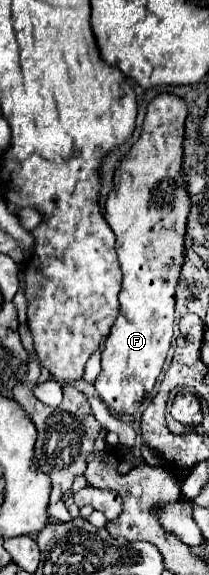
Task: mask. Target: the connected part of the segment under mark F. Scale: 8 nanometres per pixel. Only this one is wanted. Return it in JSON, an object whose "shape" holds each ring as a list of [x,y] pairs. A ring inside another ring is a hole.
{"shape":[[[161,93],[147,105],[137,143],[119,161],[113,189],[105,201],[105,219],[117,239],[123,273],[119,315],[101,351],[101,373],[95,379],[99,397],[119,415],[133,415],[155,385],[173,337],[175,289],[183,265],[185,221],[191,201],[181,171],[183,127],[187,105],[173,93]]]}

